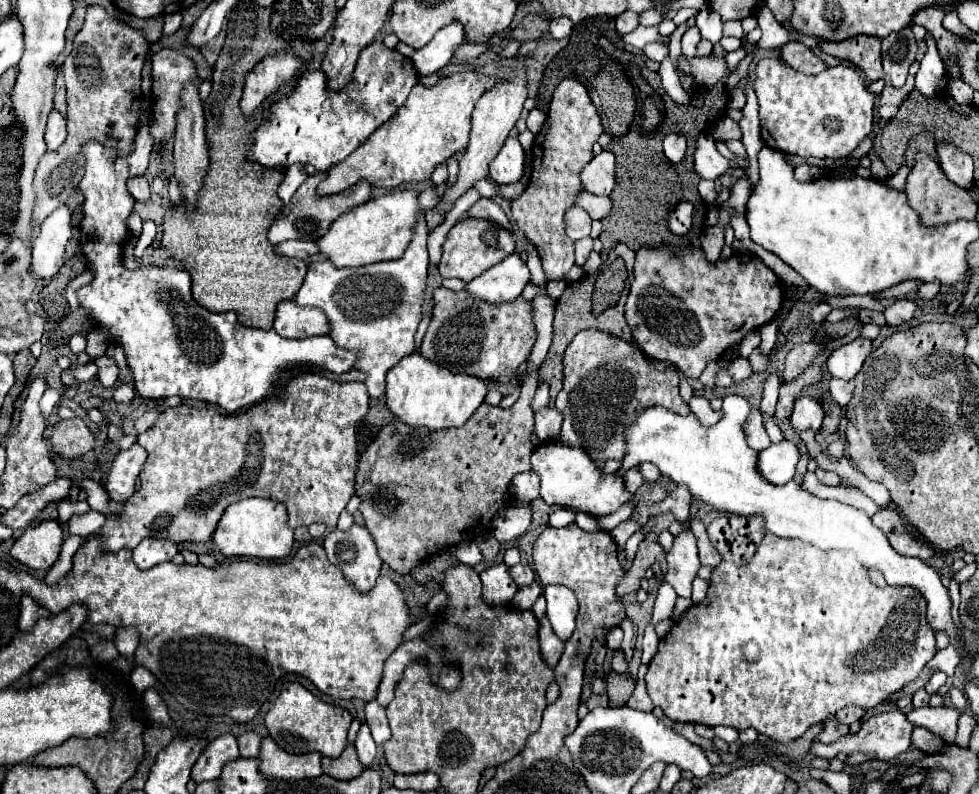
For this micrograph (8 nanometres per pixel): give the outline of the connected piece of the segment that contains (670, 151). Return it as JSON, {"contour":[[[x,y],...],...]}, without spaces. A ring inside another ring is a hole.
{"contour":[[[667,134],[663,140],[663,152],[673,164],[681,162],[687,151],[687,139],[683,134]],[[679,136],[683,136],[680,138]]]}

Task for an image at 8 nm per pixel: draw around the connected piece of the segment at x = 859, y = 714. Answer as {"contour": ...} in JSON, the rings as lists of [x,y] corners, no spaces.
{"contour":[[[845,706],[845,708],[841,708],[841,710],[835,714],[835,718],[837,718],[839,722],[843,722],[843,724],[853,724],[853,722],[863,720],[865,714],[867,714],[867,710],[861,708],[861,706]]]}

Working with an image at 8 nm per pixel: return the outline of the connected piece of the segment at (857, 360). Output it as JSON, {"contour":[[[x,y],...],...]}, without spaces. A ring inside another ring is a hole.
{"contour":[[[865,336],[855,338],[853,342],[843,344],[841,348],[833,350],[829,360],[827,360],[827,370],[829,376],[841,378],[841,380],[851,380],[855,378],[855,374],[861,370],[865,358],[871,354],[873,342]]]}

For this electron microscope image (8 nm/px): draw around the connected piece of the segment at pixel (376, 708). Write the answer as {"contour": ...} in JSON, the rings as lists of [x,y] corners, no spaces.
{"contour":[[[371,700],[365,704],[365,722],[369,724],[369,730],[377,744],[383,744],[391,736],[385,706],[381,706],[377,700]]]}

